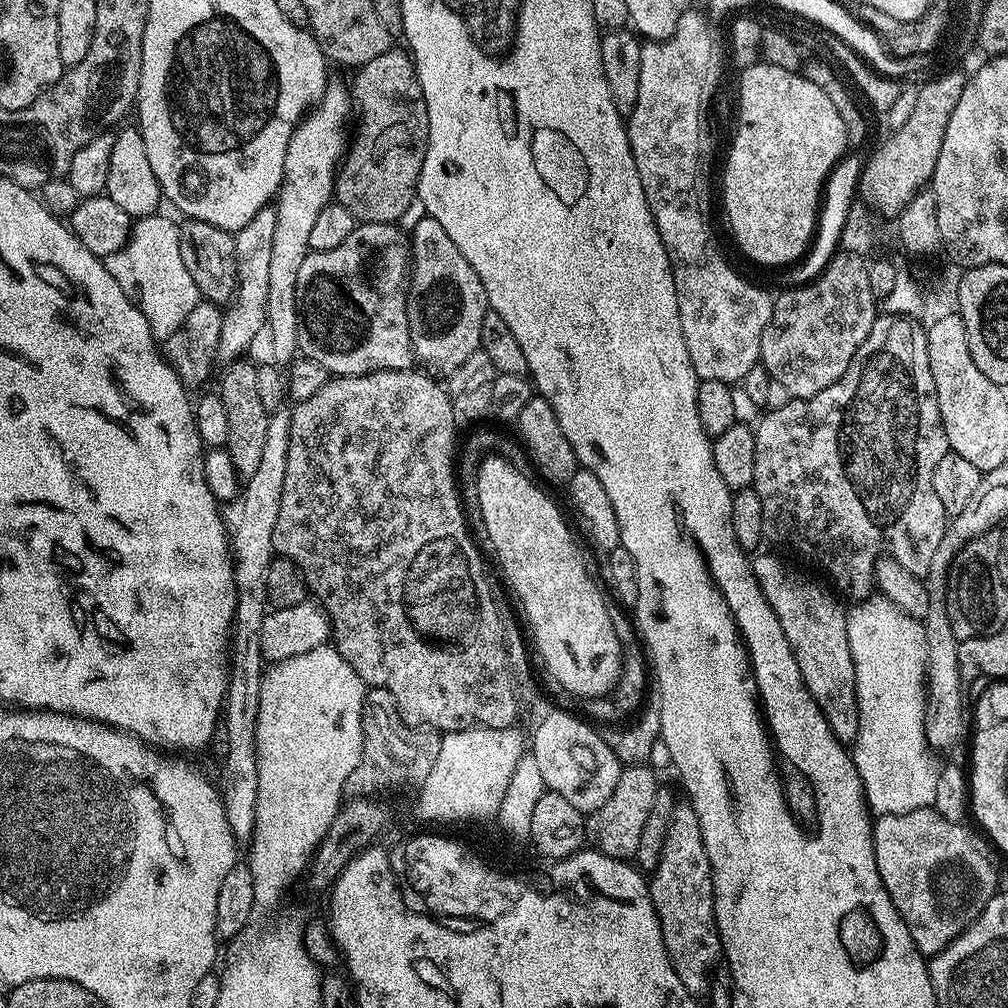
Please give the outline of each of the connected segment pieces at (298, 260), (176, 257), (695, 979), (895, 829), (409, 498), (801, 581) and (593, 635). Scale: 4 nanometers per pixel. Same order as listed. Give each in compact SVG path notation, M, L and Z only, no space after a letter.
M336 82L329 83L320 101L294 130L290 146L286 146L284 181L280 184L278 193L280 204L275 205L274 242L270 246L270 290L266 321L266 336L268 332L268 340L272 343L271 359L280 366L287 365L297 355L300 347L296 309L298 269L308 257L310 229L314 226L314 221L333 199L336 174L346 151L344 127L348 124L351 112L353 115L354 101L349 89Z
M164 214L139 217L133 223L128 241L118 251L111 252L104 265L110 270L110 278L114 278L114 282L118 282L118 286L122 286L125 294L136 303L138 310L142 310L157 341L162 342L174 334L202 298L194 286L194 278L190 278L190 270L186 270L186 262L182 262L177 221L167 220Z
M677 803L672 809L660 860L650 872L648 892L652 895L652 905L658 914L658 922L662 930L662 942L674 966L674 974L678 974L678 982L686 986L691 996L704 998L709 995L709 989L714 983L712 971L715 970L719 960L721 963L722 949L714 918L714 886L710 858L706 858L706 846L702 846L702 830L698 826L698 814L694 814L691 803L683 803Z
M931 807L914 810L910 814L876 816L872 826L874 862L878 862L878 874L884 889L890 894L902 922L906 922L906 930L910 930L910 938L914 938L914 946L925 958L936 956L947 944L954 942L954 938L958 938L958 934L962 934L976 919L990 897L998 892L996 868L988 857L989 845L983 835L972 833L966 825L942 818L942 814Z
M402 369L386 370L385 372L367 372L361 376L332 376L322 386L322 390L318 390L318 394L312 395L311 398L306 398L306 402L296 404L291 409L290 448L286 454L286 482L282 482L282 506L278 506L278 522L274 522L274 542L272 546L279 555L286 557L287 560L293 560L300 568L300 573L303 574L304 581L308 583L309 593L311 593L315 602L324 609L325 614L328 616L331 624L331 643L346 658L346 662L350 662L350 666L354 666L354 670L362 677L368 688L390 690L390 694L396 702L396 709L398 709L401 718L410 727L417 730L435 730L441 734L457 732L458 730L466 730L467 728L475 728L477 726L482 728L510 728L517 723L515 720L516 715L520 712L520 704L516 701L516 688L512 685L514 676L508 666L508 651L504 645L504 627L498 614L498 600L497 597L492 597L492 588L488 585L488 572L484 569L484 560L480 557L479 550L476 549L475 542L477 543L477 541L470 531L470 524L466 519L465 509L462 507L462 492L458 487L458 440L456 444L456 424L458 425L458 417L452 409L452 400L449 398L447 391L441 385L439 388L431 380L433 377L427 371L416 371Z
M760 555L751 557L752 573L756 575L766 602L770 602L770 610L774 610L778 618L778 626L782 626L782 634L786 634L786 642L794 654L794 662L798 662L802 682L806 690L810 690L814 702L818 702L818 710L822 710L832 733L841 744L851 745L858 734L858 702L845 605L840 605L841 601L831 591L828 593L818 581L795 572L778 557Z
M488 454L479 461L476 469L476 485L478 486L478 506L482 510L482 522L486 522L486 540L492 543L492 548L496 551L496 560L500 563L500 568L504 571L504 576L508 579L508 584L512 587L512 592L516 595L518 603L524 607L524 616L528 619L528 628L532 631L532 640L536 643L536 652L543 661L543 667L547 675L553 676L564 688L569 696L581 698L585 696L588 702L599 700L611 693L612 689L621 683L620 671L624 665L625 645L620 645L620 636L616 633L616 624L612 621L612 612L608 609L608 604L604 601L604 596L600 593L600 588L596 585L594 577L588 573L588 564L584 561L584 556L580 553L580 548L576 545L576 540L572 537L572 532L568 529L568 524L564 521L564 516L560 513L560 508L527 476L515 463L504 459L501 455Z

